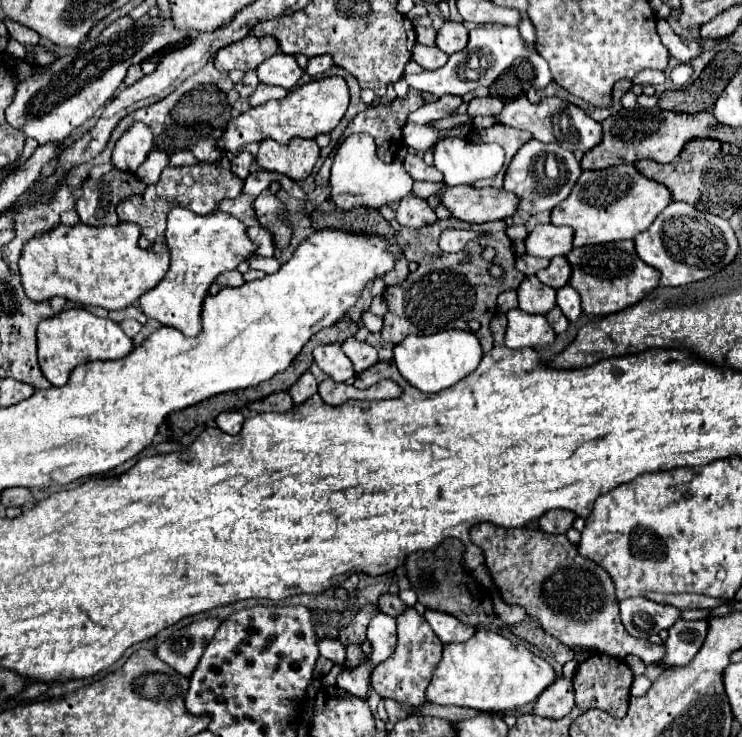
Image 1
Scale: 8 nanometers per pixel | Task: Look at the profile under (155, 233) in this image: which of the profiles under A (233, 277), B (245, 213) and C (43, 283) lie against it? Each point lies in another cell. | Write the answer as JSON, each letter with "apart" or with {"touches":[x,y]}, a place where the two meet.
{"A":"apart","B":{"touches":[227,198]},"C":{"touches":[140,234]}}

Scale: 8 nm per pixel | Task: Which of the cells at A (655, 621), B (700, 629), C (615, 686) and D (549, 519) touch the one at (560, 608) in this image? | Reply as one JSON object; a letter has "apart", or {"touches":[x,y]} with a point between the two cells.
{"A":{"touches":[624,626]},"B":{"touches":[665,654]},"C":{"touches":[610,655]},"D":{"touches":[551,533]}}

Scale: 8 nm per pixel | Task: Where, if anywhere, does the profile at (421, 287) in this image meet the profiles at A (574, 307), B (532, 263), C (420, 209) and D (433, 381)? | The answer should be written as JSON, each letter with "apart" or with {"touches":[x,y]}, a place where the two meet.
{"A":"apart","B":{"touches":[517,269]},"C":{"touches":[419,227]},"D":{"touches":[432,333]}}

